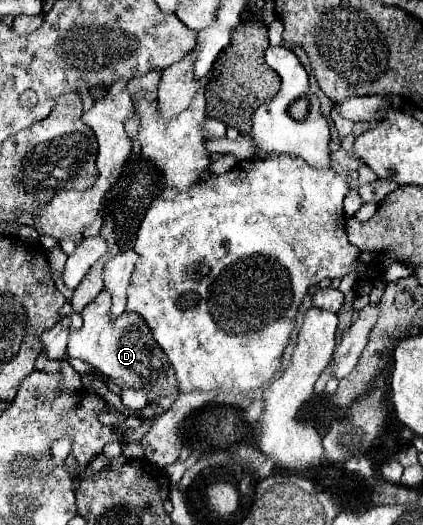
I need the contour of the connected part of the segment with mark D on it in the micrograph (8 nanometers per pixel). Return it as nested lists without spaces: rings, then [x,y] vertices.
[[[102,290],[80,314],[84,324],[80,330],[72,332],[68,342],[70,358],[80,358],[88,362],[96,372],[106,378],[120,378],[122,382],[146,382],[146,390],[168,392],[168,396],[178,396],[178,382],[174,368],[170,366],[164,350],[152,338],[152,332],[144,318],[136,312],[126,312],[120,318],[110,316],[112,296]]]

